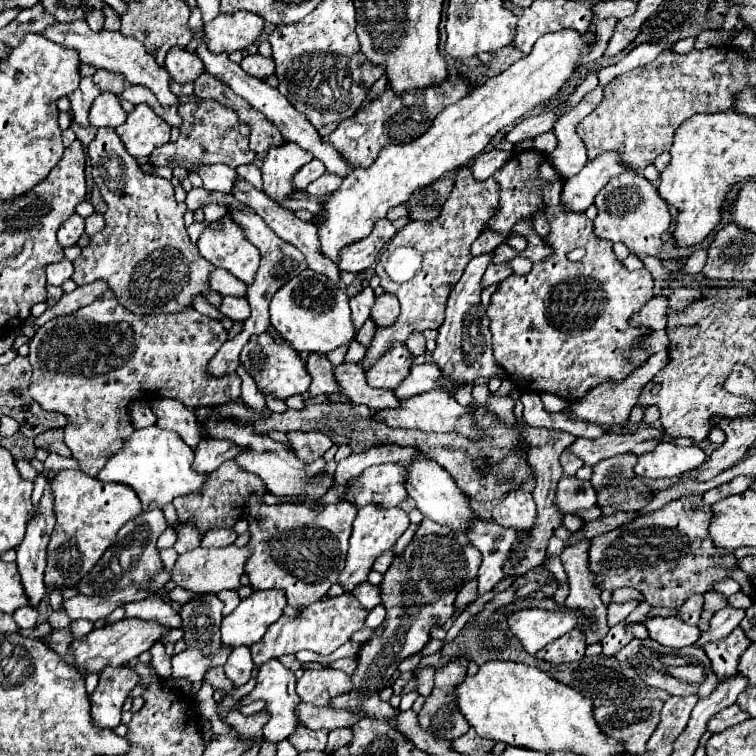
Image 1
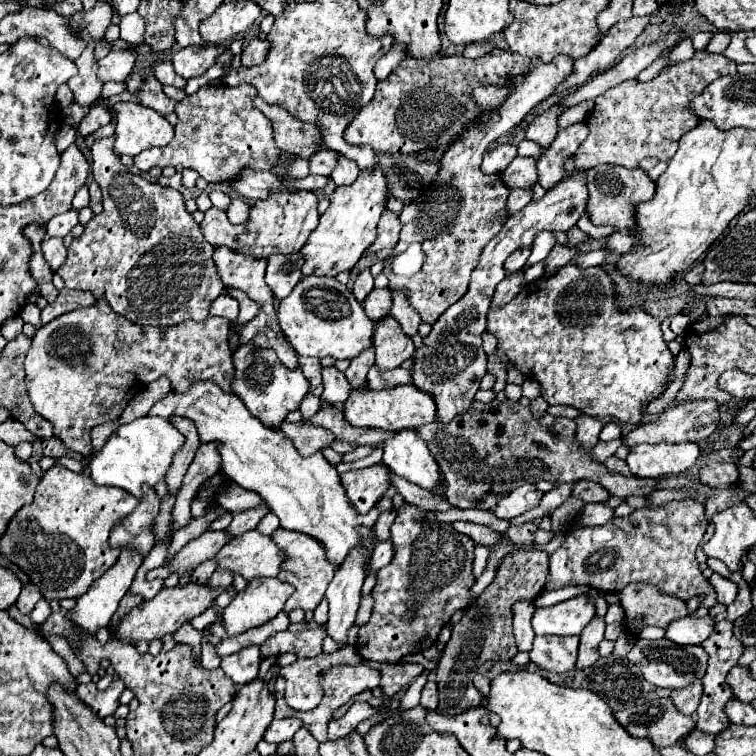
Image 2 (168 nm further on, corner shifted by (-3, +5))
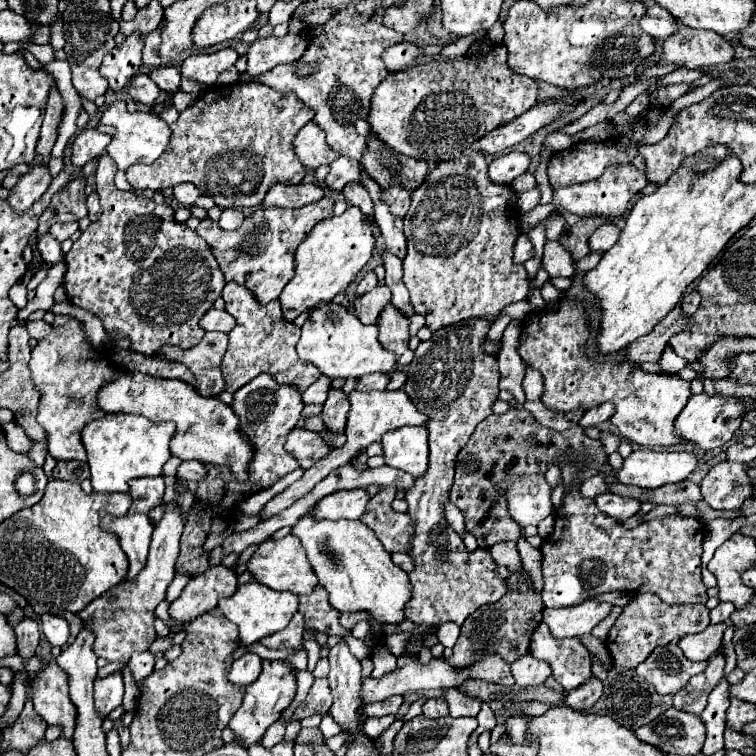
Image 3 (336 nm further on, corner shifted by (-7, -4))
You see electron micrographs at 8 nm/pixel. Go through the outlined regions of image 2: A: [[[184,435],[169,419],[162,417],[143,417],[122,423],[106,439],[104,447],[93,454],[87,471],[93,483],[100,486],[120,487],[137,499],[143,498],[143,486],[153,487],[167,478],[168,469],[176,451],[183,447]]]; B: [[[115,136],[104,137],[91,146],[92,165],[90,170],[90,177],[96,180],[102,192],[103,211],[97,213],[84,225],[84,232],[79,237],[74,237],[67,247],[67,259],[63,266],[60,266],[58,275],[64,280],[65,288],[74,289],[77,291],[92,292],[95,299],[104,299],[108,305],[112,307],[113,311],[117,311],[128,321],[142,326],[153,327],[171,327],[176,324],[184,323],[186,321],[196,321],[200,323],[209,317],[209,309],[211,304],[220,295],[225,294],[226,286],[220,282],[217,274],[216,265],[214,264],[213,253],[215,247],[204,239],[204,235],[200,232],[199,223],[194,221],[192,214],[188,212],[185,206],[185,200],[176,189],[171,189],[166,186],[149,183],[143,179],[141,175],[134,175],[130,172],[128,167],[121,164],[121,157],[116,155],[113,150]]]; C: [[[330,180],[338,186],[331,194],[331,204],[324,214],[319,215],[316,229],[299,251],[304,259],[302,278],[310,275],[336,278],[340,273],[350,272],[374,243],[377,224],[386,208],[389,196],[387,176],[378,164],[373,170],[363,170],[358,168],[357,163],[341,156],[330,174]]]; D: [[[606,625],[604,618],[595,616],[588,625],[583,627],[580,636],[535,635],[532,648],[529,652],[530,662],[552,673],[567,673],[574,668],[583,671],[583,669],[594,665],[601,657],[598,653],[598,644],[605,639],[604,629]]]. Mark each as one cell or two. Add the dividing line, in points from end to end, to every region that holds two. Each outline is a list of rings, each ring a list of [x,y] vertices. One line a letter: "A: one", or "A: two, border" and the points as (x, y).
A: one
B: one
C: two, border (362, 169), (349, 184), (338, 187)
D: two, border (579, 636), (578, 652), (574, 663), (575, 667)

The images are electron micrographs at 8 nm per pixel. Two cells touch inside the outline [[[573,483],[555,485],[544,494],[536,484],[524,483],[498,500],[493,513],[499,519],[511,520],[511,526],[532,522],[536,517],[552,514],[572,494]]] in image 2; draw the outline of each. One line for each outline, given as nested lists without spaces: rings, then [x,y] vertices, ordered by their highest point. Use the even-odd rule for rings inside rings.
[[[524,483],[498,500],[493,513],[499,519],[514,519],[527,511],[531,511],[532,508],[540,506],[543,495],[545,494],[539,491],[536,484]]]
[[[573,483],[555,485],[551,491],[543,495],[540,506],[532,508],[531,511],[527,511],[523,515],[511,519],[511,526],[528,524],[528,522],[532,522],[536,517],[543,518],[547,513],[552,514],[557,507],[563,504],[565,499],[567,500],[570,497],[572,491]]]

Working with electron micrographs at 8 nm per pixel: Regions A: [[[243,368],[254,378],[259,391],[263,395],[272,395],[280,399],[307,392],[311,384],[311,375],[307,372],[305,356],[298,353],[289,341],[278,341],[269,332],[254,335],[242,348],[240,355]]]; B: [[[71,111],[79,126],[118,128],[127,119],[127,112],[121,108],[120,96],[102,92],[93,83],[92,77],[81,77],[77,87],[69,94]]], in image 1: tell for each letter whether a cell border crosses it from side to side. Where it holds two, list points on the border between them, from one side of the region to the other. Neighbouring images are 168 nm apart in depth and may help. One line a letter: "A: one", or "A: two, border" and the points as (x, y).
A: one
B: two, border (102, 93), (90, 105), (87, 114), (89, 124)

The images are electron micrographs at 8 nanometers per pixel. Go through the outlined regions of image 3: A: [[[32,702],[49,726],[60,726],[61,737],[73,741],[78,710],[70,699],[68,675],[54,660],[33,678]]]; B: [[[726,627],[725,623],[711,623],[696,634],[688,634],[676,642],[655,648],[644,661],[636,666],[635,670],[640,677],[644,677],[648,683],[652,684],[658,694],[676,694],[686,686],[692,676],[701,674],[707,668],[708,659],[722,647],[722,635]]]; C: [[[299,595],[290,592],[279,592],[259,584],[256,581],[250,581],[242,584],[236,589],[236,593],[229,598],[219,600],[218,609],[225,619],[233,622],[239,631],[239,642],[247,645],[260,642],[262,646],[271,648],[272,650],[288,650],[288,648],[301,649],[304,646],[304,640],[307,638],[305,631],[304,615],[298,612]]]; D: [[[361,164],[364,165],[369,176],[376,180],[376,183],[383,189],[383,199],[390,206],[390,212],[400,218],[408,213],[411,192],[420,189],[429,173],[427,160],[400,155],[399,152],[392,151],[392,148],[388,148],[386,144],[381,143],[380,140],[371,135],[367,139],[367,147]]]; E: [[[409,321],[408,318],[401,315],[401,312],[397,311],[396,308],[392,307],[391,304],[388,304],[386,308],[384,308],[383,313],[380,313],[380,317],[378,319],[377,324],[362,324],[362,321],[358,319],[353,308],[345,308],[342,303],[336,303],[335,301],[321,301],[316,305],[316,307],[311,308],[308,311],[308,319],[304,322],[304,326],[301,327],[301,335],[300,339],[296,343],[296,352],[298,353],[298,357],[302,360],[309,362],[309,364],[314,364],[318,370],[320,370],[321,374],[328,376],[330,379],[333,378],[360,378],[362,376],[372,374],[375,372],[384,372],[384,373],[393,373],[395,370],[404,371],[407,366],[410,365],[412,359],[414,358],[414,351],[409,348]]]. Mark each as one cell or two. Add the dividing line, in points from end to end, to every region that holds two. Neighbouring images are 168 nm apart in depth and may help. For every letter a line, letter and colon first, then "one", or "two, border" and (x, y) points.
A: one
B: two, border (676, 642), (679, 649), (688, 658), (695, 661), (701, 659), (707, 661)
C: two, border (297, 610), (283, 628), (265, 635), (258, 641)
D: two, border (383, 190), (398, 184), (410, 193)
E: two, border (377, 324), (377, 339), (383, 347), (395, 356), (395, 369)

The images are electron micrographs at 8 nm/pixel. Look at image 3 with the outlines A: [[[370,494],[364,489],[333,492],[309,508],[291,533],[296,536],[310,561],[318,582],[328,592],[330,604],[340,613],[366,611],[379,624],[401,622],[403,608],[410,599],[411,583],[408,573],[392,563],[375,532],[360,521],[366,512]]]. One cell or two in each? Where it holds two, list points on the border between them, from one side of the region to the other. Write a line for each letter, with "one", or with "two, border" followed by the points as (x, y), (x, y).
A: two, border (316, 504), (314, 514), (318, 518), (343, 518), (359, 521)

